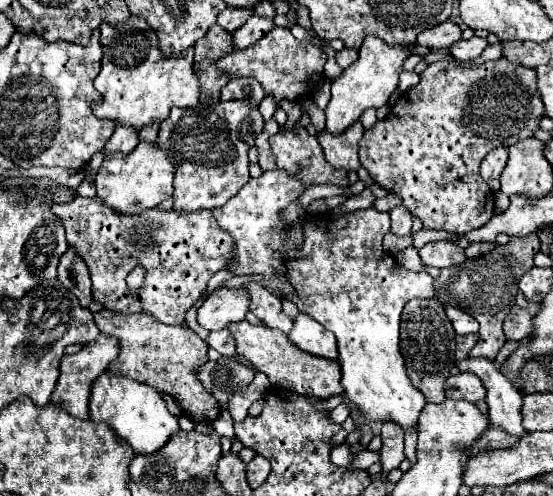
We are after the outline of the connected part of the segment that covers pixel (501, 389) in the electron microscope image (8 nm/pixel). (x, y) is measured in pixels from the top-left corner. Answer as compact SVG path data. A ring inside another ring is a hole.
M466 358L456 362L460 372L476 374L484 388L486 388L486 404L488 404L488 416L492 424L502 426L508 434L524 436L522 428L522 394L500 374L500 370L494 366L492 360L486 358Z

